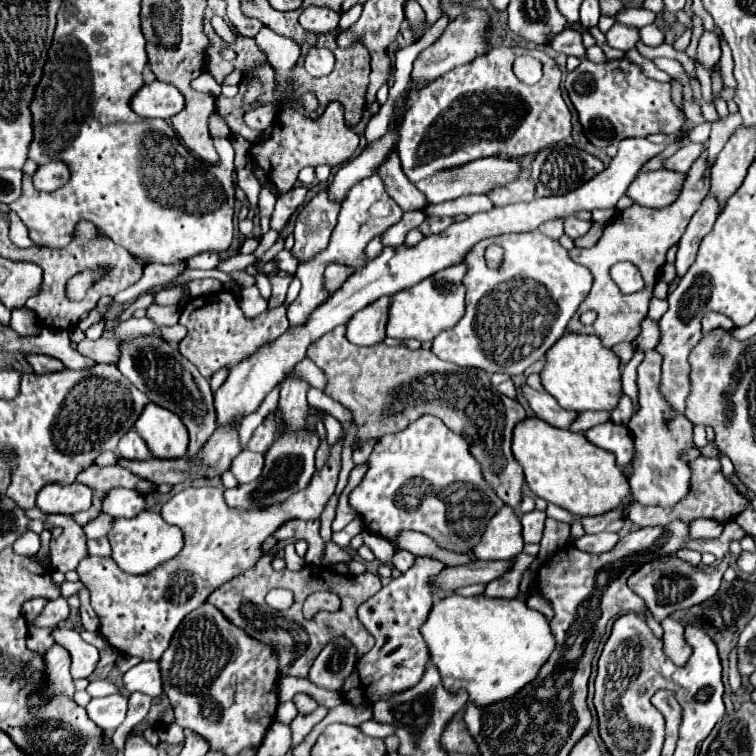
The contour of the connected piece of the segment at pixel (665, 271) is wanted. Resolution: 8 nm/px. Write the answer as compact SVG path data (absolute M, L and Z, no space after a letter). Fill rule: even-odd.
M672 246L670 250L668 250L668 254L666 254L666 264L662 266L662 270L660 270L660 278L662 280L670 280L672 276L674 276L674 256L676 256L676 246Z

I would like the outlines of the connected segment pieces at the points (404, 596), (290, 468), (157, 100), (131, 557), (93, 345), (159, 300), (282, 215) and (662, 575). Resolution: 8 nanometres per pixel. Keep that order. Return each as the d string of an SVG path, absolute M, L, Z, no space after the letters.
M418 556L416 566L412 566L412 570L406 570L398 578L392 578L379 592L376 592L372 598L368 598L358 608L358 618L362 626L374 636L376 644L368 654L360 658L352 676L346 678L342 696L348 704L352 706L372 704L380 696L406 690L420 680L424 666L430 660L428 648L418 630L434 604L432 602L434 598L428 590L428 578L438 574L444 568L446 566L436 558Z
M284 380L280 388L278 406L284 410L284 430L274 438L272 446L264 452L264 474L256 478L256 482L240 484L232 490L224 492L228 506L232 508L262 508L274 502L282 502L290 494L308 486L310 476L314 474L314 454L320 446L320 436L316 431L308 429L306 419L309 414L309 405L306 402L308 384L302 380Z
M156 80L152 84L144 84L130 98L130 106L136 114L140 114L144 118L168 120L184 108L184 96L172 84Z
M142 510L136 514L136 518L114 518L108 540L112 544L114 562L128 574L146 574L158 564L174 558L184 546L182 532L176 526L164 522L154 510Z
M82 340L78 346L80 354L86 354L88 358L96 362L106 362L106 364L116 364L120 360L120 342L116 340Z
M181 286L163 290L161 292L158 292L158 294L154 295L155 300L153 304L158 304L163 306L177 305L186 295L189 295L188 290L185 287Z
M298 184L290 192L278 196L276 206L274 206L274 212L272 212L272 218L270 218L270 228L274 228L274 230L280 232L284 228L284 224L288 222L288 218L294 214L294 210L304 202L306 192L308 190Z
M668 556L668 558L658 558L654 562L644 564L638 572L634 572L628 580L628 586L632 586L632 590L646 600L650 612L654 614L656 622L660 624L666 616L670 616L676 610L686 610L692 608L708 598L712 598L722 582L722 574L728 568L728 558L722 560L716 568L714 566L690 566L682 560L678 560L676 556Z

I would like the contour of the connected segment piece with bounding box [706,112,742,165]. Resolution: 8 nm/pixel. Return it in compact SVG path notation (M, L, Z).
M737 112L729 115L723 121L714 122L712 124L711 133L707 141L708 148L706 148L710 164L714 164L717 155L723 148L721 145L725 144L741 123L742 117L740 116L740 113Z

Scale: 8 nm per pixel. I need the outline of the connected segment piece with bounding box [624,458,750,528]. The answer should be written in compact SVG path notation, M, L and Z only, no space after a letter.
M696 458L690 462L690 470L692 470L692 488L676 506L664 508L658 512L648 512L648 506L640 506L638 502L630 502L624 508L626 518L630 518L640 528L644 528L644 526L666 526L672 520L682 520L682 522L690 524L696 518L712 518L718 522L730 522L750 504L750 500L744 494L740 494L732 484L728 484L724 480L722 470L720 470L720 462L716 458Z

